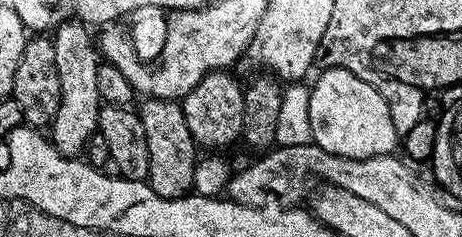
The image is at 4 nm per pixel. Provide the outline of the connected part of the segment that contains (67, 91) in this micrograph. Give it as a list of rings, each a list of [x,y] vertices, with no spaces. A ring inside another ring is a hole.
[[[67,21],[52,35],[56,53],[56,73],[60,73],[60,105],[56,109],[48,135],[61,155],[78,157],[86,150],[90,138],[98,130],[98,110],[103,106],[100,89],[96,89],[96,69],[100,51],[90,40],[87,24]]]

